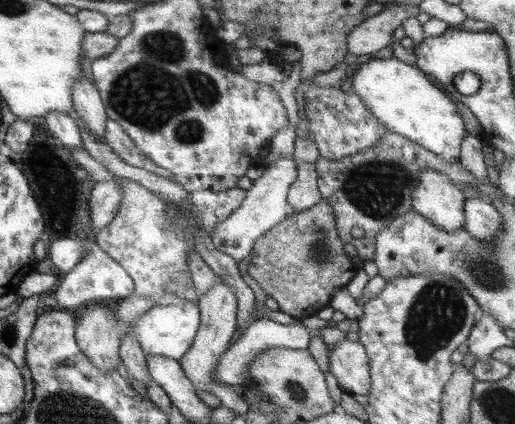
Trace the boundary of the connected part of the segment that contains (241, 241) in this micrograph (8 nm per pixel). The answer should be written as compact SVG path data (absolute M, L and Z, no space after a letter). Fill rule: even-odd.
M281 156L271 161L261 177L255 179L253 186L246 191L245 201L233 213L230 213L229 217L214 225L214 230L210 234L214 248L234 257L237 264L245 259L252 251L254 241L288 216L288 192L291 185L299 178L300 171L293 156Z

